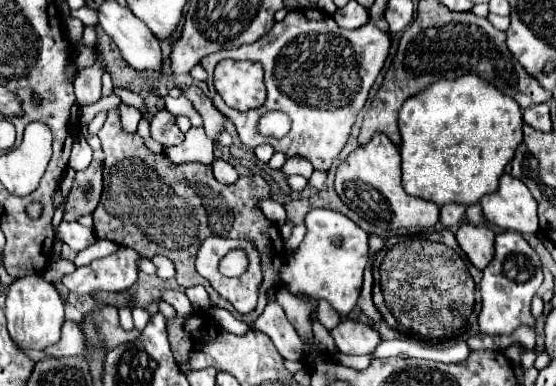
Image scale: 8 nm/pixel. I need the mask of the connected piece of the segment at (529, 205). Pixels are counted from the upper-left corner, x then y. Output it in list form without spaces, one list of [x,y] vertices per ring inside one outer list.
[[[508,173],[500,177],[498,191],[484,195],[480,205],[488,223],[506,231],[538,233],[536,201],[528,187]]]

